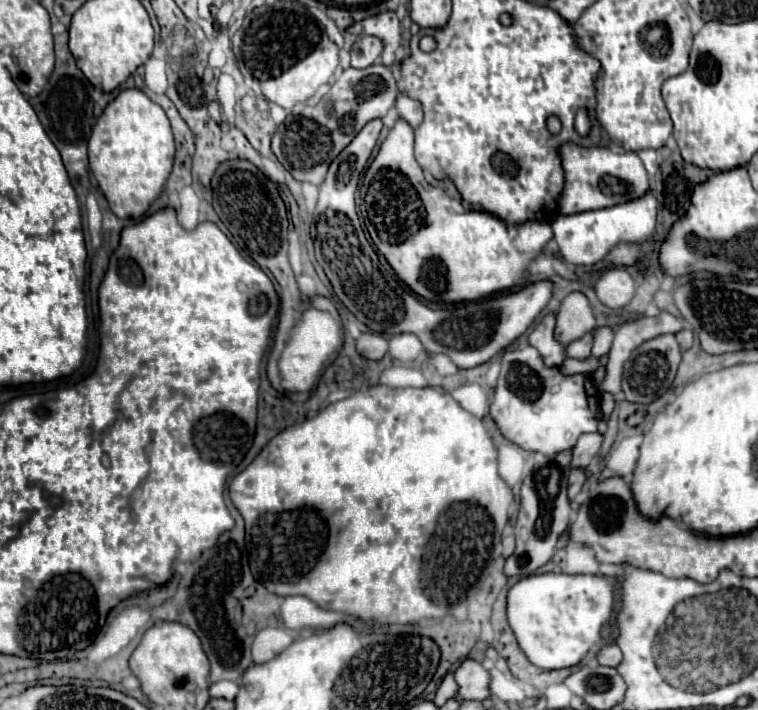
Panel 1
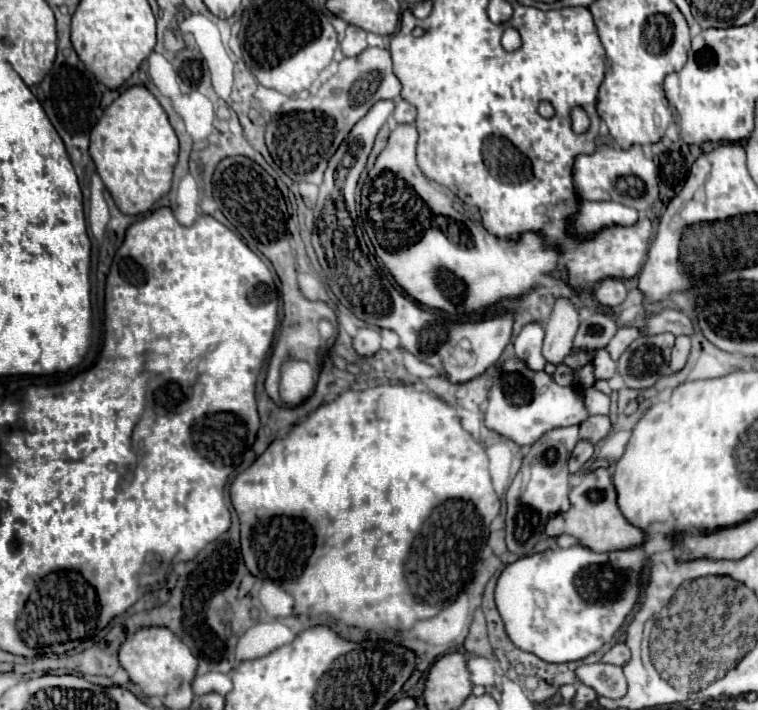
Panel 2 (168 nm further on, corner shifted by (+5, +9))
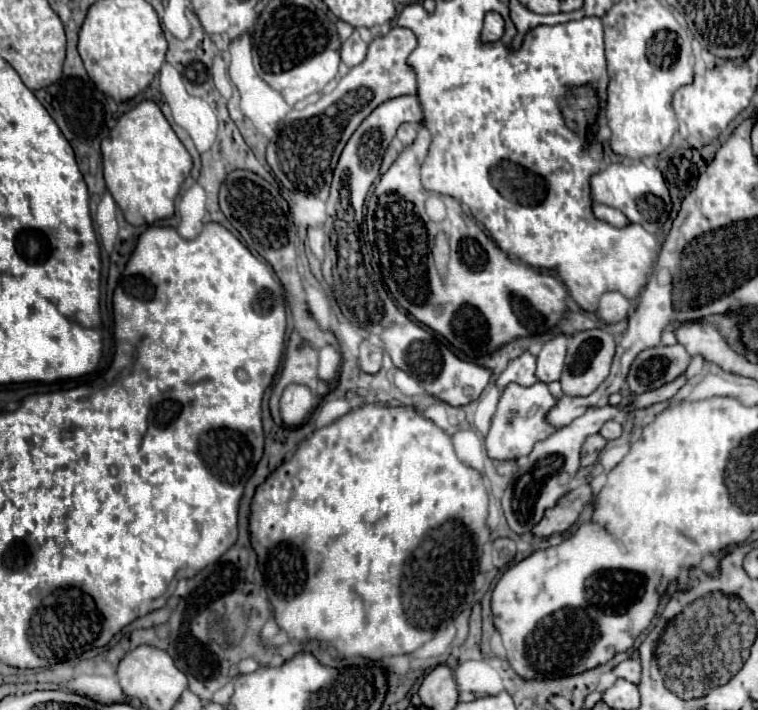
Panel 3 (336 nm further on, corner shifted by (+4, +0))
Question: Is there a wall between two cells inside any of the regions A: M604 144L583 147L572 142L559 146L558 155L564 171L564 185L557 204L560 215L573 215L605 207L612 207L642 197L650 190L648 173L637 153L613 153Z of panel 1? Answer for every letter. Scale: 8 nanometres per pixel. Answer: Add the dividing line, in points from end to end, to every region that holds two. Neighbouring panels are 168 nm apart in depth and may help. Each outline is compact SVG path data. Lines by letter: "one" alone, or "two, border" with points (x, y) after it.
A: one

